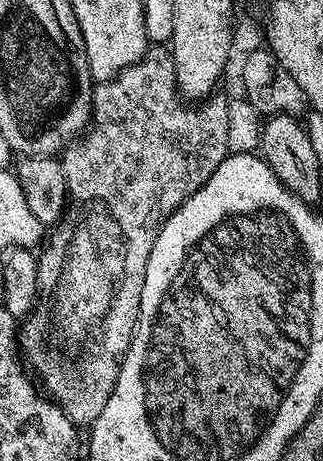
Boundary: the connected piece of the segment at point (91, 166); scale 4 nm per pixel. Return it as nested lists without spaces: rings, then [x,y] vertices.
[[[153,46],[146,52],[142,60],[127,66],[114,80],[108,80],[94,87],[93,114],[87,134],[74,139],[60,153],[59,159],[66,178],[66,190],[72,199],[68,201],[59,223],[48,233],[37,256],[37,299],[33,311],[24,317],[23,327],[19,332],[19,350],[27,361],[28,367],[35,373],[40,387],[57,401],[58,406],[78,426],[84,426],[84,424],[91,426],[96,422],[99,414],[103,414],[103,406],[107,406],[107,398],[111,398],[111,390],[115,390],[115,382],[119,378],[121,363],[126,350],[129,349],[133,332],[137,328],[143,282],[147,274],[147,258],[151,258],[151,246],[155,246],[157,231],[164,226],[170,214],[183,201],[196,194],[205,185],[207,178],[211,178],[211,174],[215,174],[219,162],[223,162],[225,157],[230,155],[227,146],[228,109],[229,100],[226,97],[221,97],[221,94],[214,94],[197,103],[183,102],[183,97],[177,90],[177,71],[172,51],[165,46]]]

